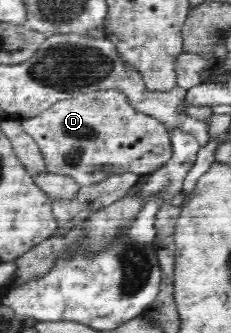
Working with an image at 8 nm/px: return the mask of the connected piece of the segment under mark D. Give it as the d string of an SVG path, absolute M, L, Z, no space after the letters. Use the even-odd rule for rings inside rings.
M118 87L61 99L35 118L22 121L22 128L43 151L45 170L70 176L80 186L102 182L111 172L150 174L171 157L173 149L168 127L150 114L136 110Z

